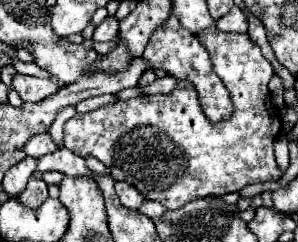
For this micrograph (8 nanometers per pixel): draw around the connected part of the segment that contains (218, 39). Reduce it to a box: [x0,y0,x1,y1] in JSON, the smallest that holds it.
[64,28,282,210]

